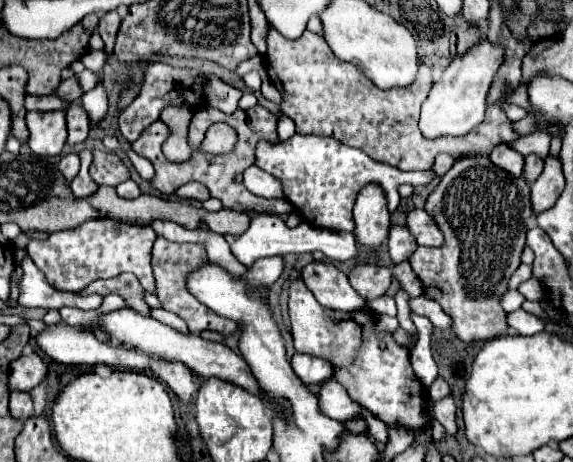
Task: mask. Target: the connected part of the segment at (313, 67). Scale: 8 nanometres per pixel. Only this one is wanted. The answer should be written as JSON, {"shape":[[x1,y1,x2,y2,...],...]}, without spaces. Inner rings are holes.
{"shape":[[269,30,265,66,269,78,281,90,281,112,289,116,299,134,325,134,351,148,363,150,377,162,385,162,399,170,429,170,439,152,461,156,465,152,491,154,501,142,517,140,511,120,501,108,489,106,485,120,467,136,441,136,435,140,423,138,417,128,419,108,431,88,431,70,427,64,419,66,419,76,409,88,379,90,371,80,363,78,351,62,343,62,331,54,327,42,309,30,297,40,287,40,277,30]]}

